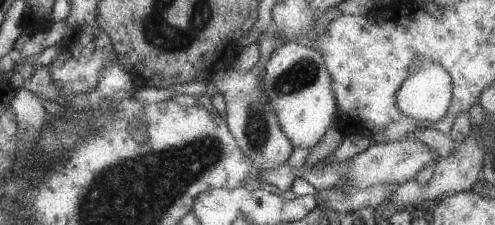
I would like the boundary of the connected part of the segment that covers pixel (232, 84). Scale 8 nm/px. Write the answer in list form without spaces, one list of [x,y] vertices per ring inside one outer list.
[[[264,31],[257,41],[261,57],[256,66],[246,73],[241,73],[234,68],[219,70],[213,74],[209,81],[217,86],[220,93],[225,98],[227,104],[227,116],[225,121],[232,136],[236,139],[238,146],[258,168],[262,170],[274,170],[282,166],[294,150],[292,143],[286,138],[284,132],[278,124],[275,112],[269,106],[267,99],[263,96],[260,88],[261,72],[265,62],[270,58],[273,50],[283,44],[282,38],[272,31]]]

